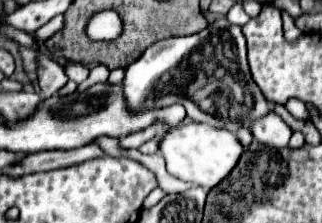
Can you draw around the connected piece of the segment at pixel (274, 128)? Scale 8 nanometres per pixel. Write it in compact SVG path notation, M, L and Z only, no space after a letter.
M272 109L268 115L254 121L250 131L258 143L264 143L268 147L288 147L292 135L292 129L288 129L288 125Z

